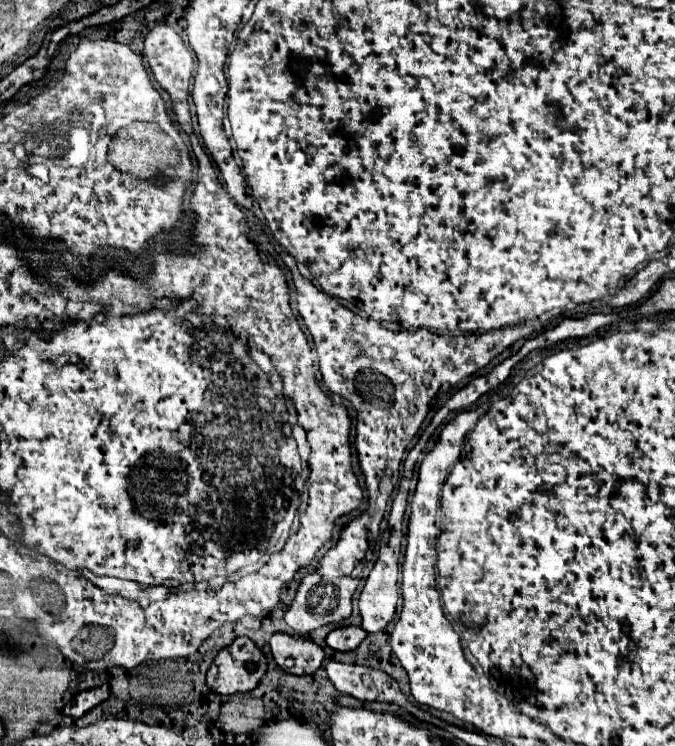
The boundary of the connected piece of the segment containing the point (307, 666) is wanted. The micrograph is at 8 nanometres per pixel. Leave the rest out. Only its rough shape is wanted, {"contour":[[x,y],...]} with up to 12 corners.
{"contour":[[274,634],[272,656],[294,676],[314,674],[324,650],[288,634]]}

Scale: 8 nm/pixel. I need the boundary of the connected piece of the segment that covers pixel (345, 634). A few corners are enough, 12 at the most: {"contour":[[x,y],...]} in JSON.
{"contour":[[360,626],[336,628],[326,646],[338,652],[356,650],[366,632]]}

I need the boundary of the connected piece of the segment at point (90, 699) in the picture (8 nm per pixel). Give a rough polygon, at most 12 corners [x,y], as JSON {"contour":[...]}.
{"contour":[[108,684],[80,692],[62,714],[80,718],[108,698]]}

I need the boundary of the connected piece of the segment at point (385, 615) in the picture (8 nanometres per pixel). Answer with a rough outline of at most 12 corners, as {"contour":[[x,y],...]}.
{"contour":[[408,478],[392,502],[380,556],[358,600],[362,628],[380,632],[400,598]]}

